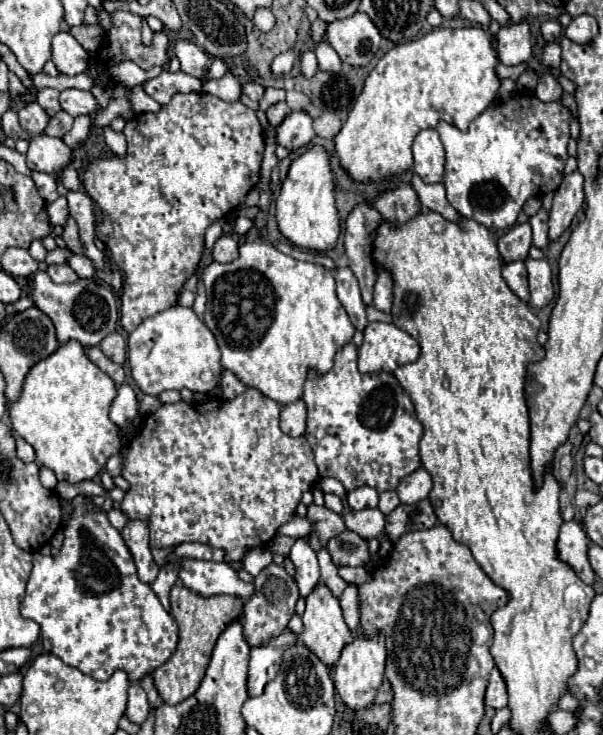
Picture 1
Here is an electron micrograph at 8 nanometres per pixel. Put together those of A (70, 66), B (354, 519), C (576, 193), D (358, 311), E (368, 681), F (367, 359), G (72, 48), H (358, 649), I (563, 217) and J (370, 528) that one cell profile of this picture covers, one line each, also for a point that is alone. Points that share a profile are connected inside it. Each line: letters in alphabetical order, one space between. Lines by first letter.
A G
B J
C I
D
E H
F

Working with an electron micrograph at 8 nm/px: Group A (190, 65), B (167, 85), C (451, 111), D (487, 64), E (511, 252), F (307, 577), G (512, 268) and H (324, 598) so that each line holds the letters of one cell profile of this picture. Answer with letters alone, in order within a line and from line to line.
A
B
C D
E
F
G
H

